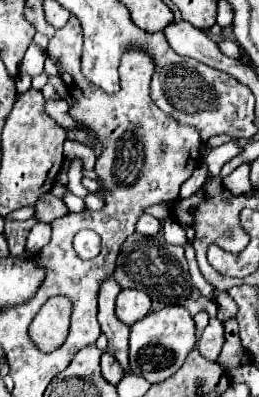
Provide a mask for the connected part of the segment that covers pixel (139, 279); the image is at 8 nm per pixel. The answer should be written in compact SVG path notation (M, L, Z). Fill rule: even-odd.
M139 232L131 234L125 244L121 246L117 264L115 264L115 272L113 272L115 282L121 288L135 288L135 290L143 290L145 294L149 294L149 298L165 304L165 306L183 306L187 308L193 316L197 312L207 312L209 318L217 316L217 306L205 298L193 284L191 284L191 276L187 270L187 260L183 254L183 246L175 246L175 244L167 244L163 238L163 232L155 234L155 236L143 236Z

